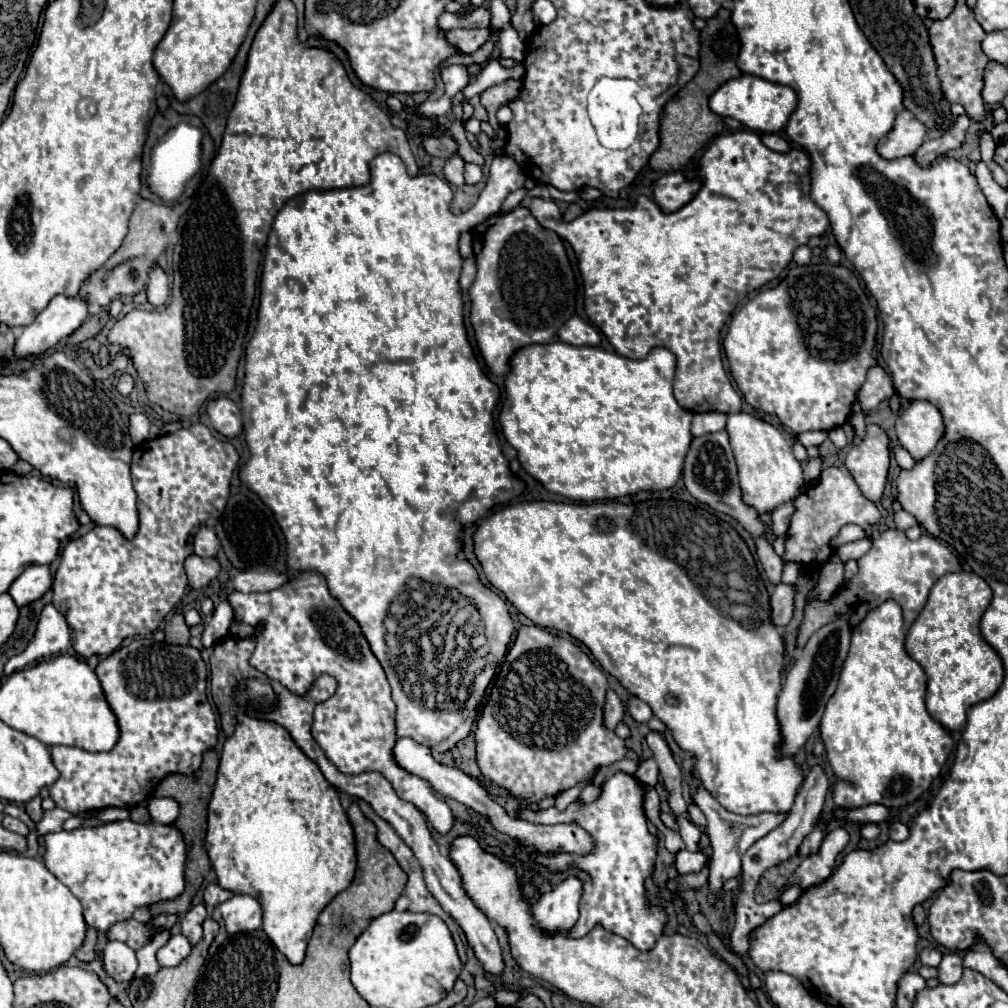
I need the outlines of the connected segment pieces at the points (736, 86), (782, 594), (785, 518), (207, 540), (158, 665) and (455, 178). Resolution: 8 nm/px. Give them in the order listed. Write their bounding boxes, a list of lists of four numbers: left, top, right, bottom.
[[709,74,797,132],[771,584,795,628],[769,504,793,538],[193,528,219,558],[49,636,217,812],[445,154,465,186]]

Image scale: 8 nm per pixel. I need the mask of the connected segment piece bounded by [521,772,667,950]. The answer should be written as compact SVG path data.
M621 772L611 776L611 780L607 780L601 788L601 798L591 804L577 806L577 802L573 802L565 812L557 812L555 808L541 812L523 808L521 818L535 824L579 822L595 838L595 850L585 856L535 854L535 860L539 864L545 864L553 870L563 870L569 864L575 864L591 876L583 888L581 916L577 924L569 930L569 936L585 936L595 924L603 924L607 930L623 936L639 950L649 950L655 946L655 940L661 936L667 922L667 914L661 908L645 908L643 880L651 874L651 868L655 864L657 842L655 836L651 836L647 830L647 818L643 814L643 786L633 776Z

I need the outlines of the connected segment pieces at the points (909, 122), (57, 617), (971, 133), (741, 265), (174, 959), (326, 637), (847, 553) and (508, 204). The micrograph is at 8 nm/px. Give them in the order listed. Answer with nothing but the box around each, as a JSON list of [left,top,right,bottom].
[[877,110,925,160],[3,604,71,676],[939,121,994,162],[529,130,829,414],[157,934,191,966],[227,572,453,834],[837,538,871,562],[501,188,527,212]]

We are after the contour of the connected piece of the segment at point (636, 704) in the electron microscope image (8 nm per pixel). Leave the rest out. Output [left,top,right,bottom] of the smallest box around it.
[629,698,653,722]

